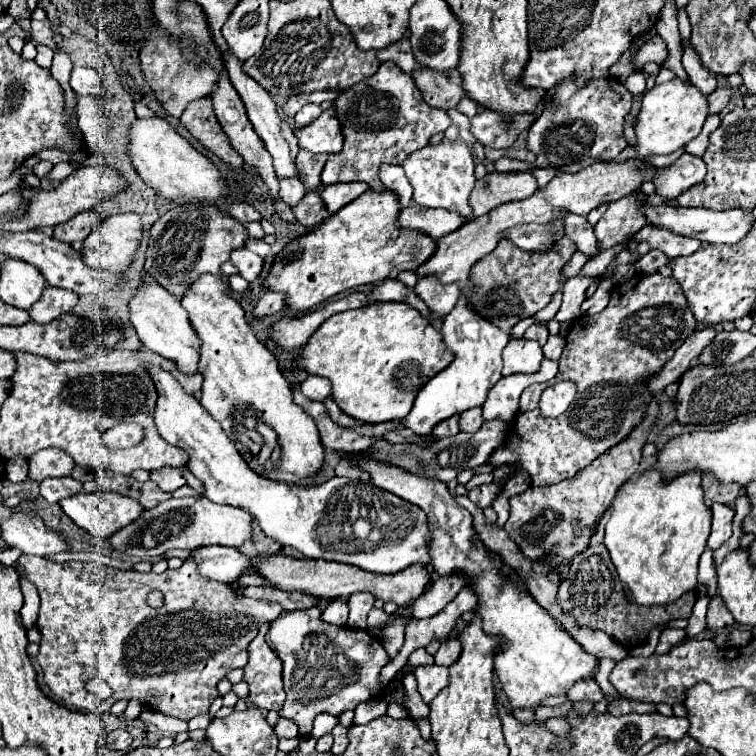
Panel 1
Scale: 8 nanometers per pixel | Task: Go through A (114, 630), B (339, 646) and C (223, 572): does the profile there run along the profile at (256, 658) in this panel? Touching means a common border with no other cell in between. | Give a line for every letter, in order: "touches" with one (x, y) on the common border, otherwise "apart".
A: touches (250, 642)
B: touches (281, 665)
C: apart

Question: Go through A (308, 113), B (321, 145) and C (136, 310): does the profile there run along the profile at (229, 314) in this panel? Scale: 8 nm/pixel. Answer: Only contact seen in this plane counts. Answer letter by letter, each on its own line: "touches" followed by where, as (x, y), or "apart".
A: apart
B: apart
C: touches (192, 330)

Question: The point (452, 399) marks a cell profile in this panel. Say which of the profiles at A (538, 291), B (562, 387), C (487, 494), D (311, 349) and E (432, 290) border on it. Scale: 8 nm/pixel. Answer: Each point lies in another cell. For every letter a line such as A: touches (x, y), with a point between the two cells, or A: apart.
A: touches (480, 313)
B: apart
C: apart
D: touches (437, 372)
E: touches (454, 305)

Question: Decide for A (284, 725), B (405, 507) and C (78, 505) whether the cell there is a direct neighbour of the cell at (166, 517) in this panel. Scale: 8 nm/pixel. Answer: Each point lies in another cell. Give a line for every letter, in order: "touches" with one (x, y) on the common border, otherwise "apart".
A: apart
B: touches (229, 504)
C: touches (126, 525)

